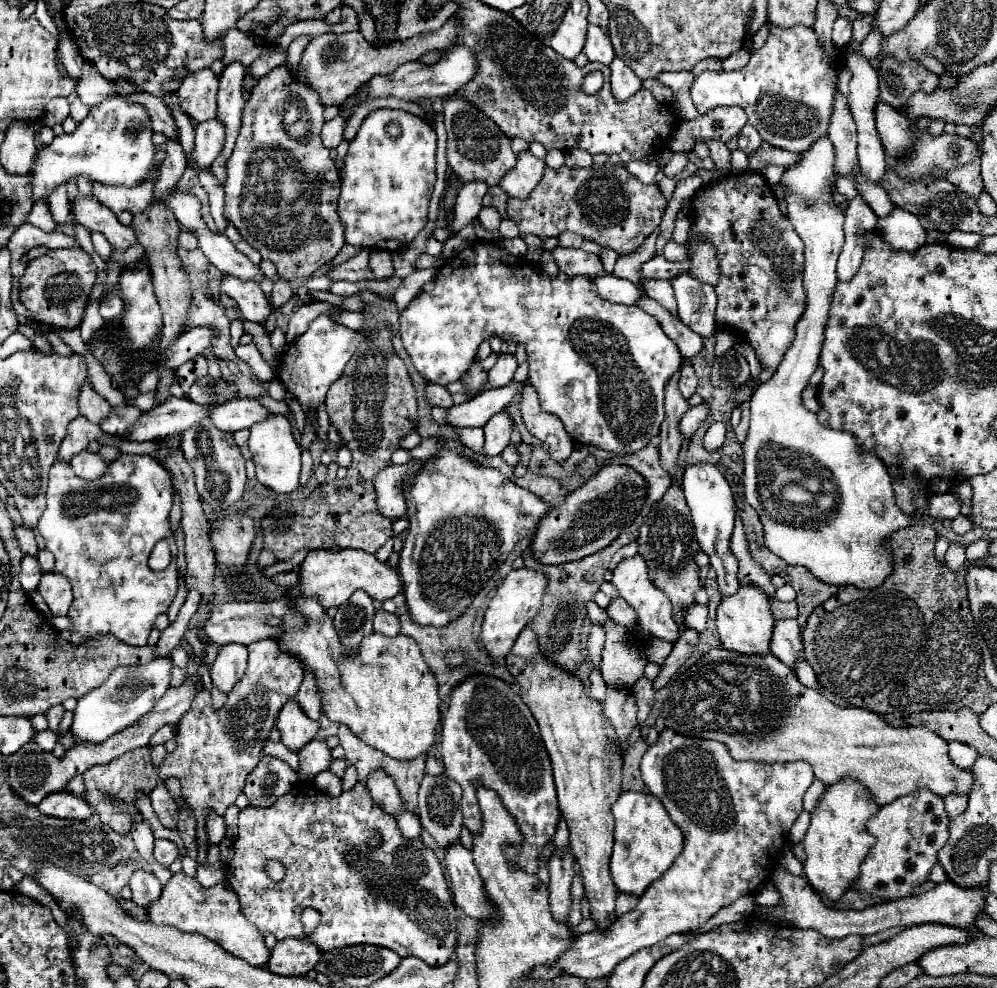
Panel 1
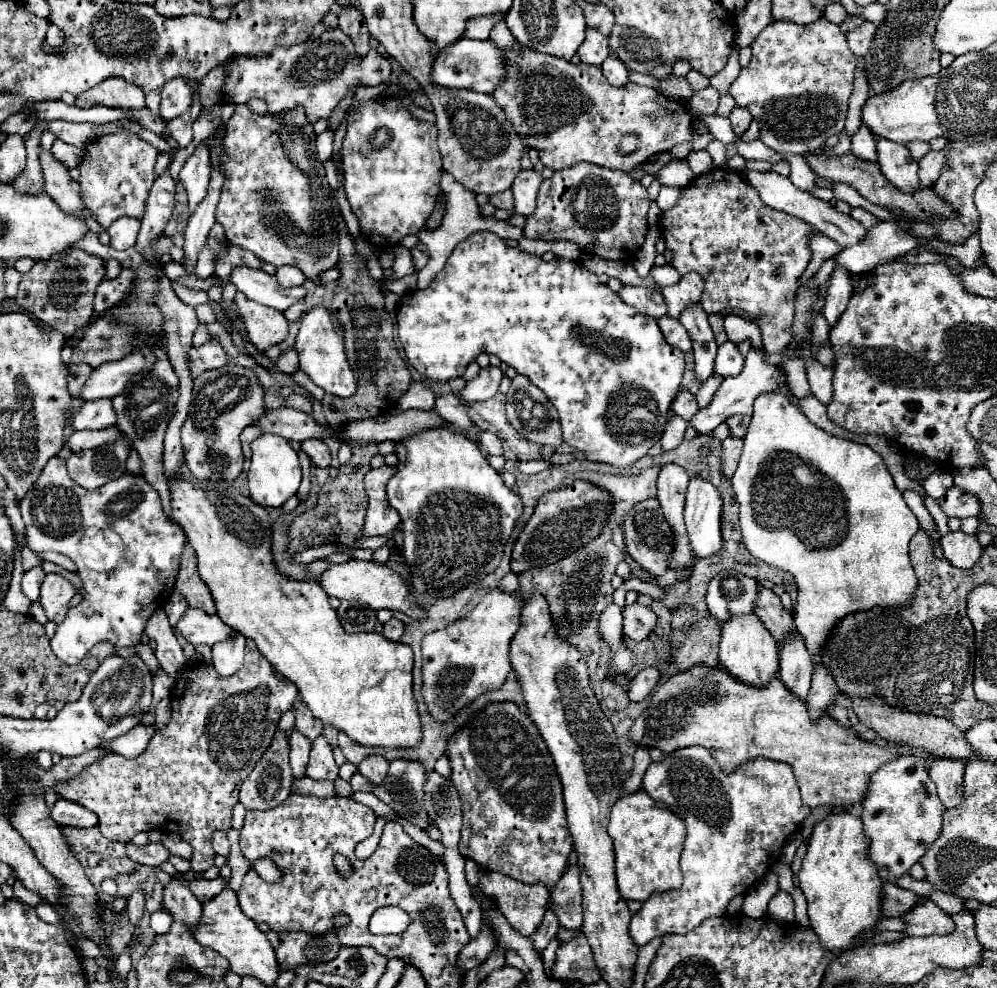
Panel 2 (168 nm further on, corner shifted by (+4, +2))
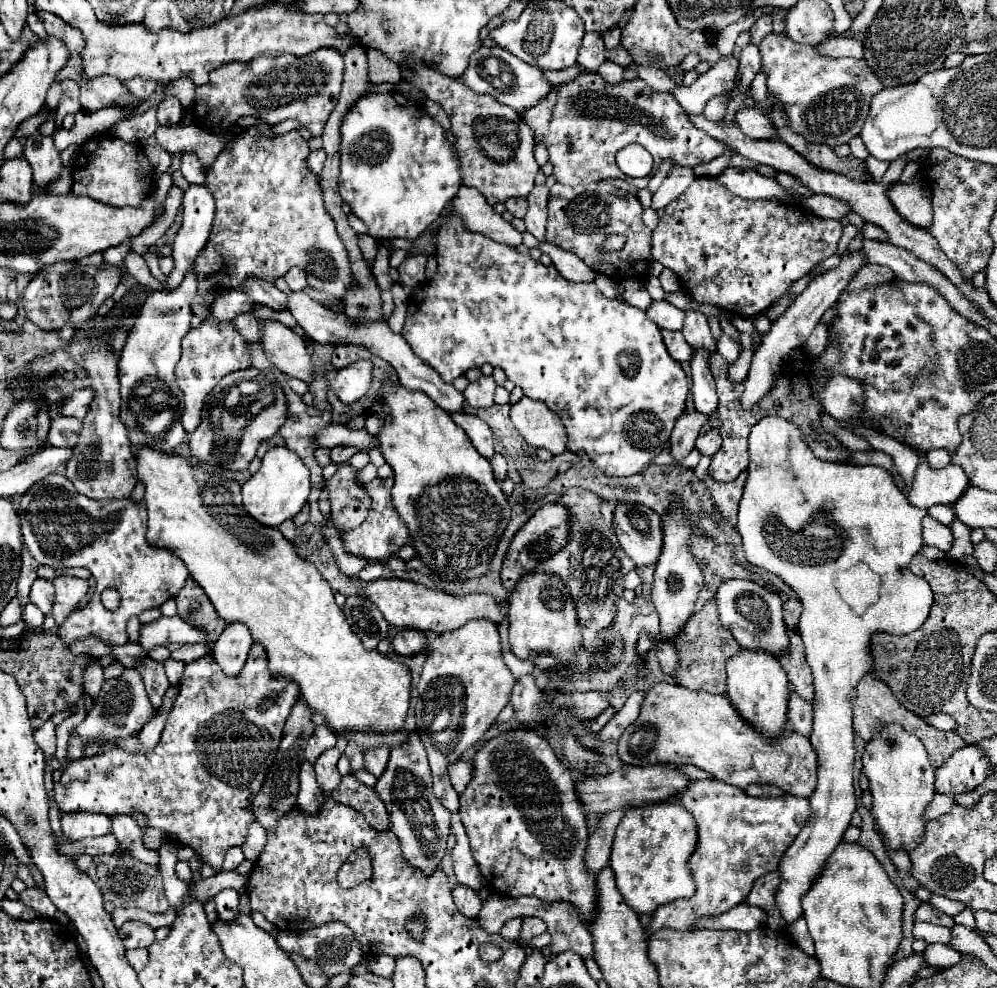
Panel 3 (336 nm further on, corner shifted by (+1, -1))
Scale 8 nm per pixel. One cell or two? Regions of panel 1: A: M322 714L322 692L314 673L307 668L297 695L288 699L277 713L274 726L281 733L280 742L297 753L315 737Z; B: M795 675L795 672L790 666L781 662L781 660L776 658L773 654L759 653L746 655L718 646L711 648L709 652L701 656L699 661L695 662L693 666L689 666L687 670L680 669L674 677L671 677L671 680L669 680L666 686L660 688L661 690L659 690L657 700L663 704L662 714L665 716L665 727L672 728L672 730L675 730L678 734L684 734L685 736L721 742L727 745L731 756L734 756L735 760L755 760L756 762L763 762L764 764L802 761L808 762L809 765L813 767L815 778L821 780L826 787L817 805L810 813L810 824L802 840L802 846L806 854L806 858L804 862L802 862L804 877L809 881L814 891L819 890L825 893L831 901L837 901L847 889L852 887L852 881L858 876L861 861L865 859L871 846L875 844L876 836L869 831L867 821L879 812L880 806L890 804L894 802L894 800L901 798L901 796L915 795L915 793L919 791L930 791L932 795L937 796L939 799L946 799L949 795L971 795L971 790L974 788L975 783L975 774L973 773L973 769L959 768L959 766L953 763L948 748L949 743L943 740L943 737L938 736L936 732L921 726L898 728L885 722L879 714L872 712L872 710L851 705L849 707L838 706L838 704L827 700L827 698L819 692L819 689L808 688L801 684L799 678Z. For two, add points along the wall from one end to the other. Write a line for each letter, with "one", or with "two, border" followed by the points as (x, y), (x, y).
A: two, border (294, 696), (300, 707), (316, 721)
B: two, border (826, 786), (841, 777), (858, 779), (880, 805)

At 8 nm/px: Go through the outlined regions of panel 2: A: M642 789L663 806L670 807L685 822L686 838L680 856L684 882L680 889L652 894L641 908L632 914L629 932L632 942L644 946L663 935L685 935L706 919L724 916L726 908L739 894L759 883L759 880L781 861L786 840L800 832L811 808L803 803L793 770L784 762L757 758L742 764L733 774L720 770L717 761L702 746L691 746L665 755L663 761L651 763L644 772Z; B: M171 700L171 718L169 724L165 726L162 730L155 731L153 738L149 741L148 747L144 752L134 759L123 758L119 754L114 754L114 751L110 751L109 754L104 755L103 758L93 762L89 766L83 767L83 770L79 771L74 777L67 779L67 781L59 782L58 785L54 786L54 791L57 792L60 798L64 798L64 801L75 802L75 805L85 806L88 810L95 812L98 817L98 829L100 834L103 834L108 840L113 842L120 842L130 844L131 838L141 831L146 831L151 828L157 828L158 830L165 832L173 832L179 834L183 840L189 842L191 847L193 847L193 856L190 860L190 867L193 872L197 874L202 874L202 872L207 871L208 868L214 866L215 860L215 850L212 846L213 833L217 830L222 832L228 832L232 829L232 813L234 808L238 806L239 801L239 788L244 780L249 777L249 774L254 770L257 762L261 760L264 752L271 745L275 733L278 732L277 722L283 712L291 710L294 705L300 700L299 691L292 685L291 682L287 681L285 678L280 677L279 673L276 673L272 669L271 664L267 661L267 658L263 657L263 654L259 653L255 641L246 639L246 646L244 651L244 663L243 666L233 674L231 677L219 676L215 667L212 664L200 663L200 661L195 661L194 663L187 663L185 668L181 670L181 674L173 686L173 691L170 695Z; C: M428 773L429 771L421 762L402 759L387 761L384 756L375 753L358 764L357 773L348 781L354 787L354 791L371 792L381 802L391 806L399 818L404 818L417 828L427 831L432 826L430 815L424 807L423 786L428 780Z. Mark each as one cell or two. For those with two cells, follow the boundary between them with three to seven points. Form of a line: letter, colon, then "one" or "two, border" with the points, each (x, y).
A: one
B: one
C: two, border (390, 761), (386, 773), (377, 784), (372, 783), (362, 774), (357, 773)

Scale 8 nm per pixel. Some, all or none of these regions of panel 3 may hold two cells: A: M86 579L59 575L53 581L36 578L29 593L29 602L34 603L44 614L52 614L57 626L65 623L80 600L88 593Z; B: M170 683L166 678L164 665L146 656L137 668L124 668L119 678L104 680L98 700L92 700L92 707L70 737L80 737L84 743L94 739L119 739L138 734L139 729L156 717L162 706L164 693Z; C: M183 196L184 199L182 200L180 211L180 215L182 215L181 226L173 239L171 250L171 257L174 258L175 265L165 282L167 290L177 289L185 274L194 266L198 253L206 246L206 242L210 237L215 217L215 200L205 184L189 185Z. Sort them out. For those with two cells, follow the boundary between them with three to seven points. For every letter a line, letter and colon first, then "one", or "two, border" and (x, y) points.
A: two, border (53, 581), (54, 594), (51, 612)
B: two, border (137, 668), (141, 674), (145, 693), (149, 701), (158, 708)
C: one

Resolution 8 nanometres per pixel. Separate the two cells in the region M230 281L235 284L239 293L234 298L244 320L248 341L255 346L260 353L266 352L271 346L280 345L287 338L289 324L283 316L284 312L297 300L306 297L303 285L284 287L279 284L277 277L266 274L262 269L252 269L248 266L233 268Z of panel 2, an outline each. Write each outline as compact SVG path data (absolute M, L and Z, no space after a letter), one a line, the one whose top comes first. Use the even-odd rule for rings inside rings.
M248 266L233 268L230 281L249 300L281 313L284 313L297 300L304 300L306 297L303 285L281 286L274 275L266 274L262 269L252 269Z
M240 292L234 300L245 322L248 341L260 353L266 352L271 346L280 345L287 338L289 324L283 313L249 300Z

